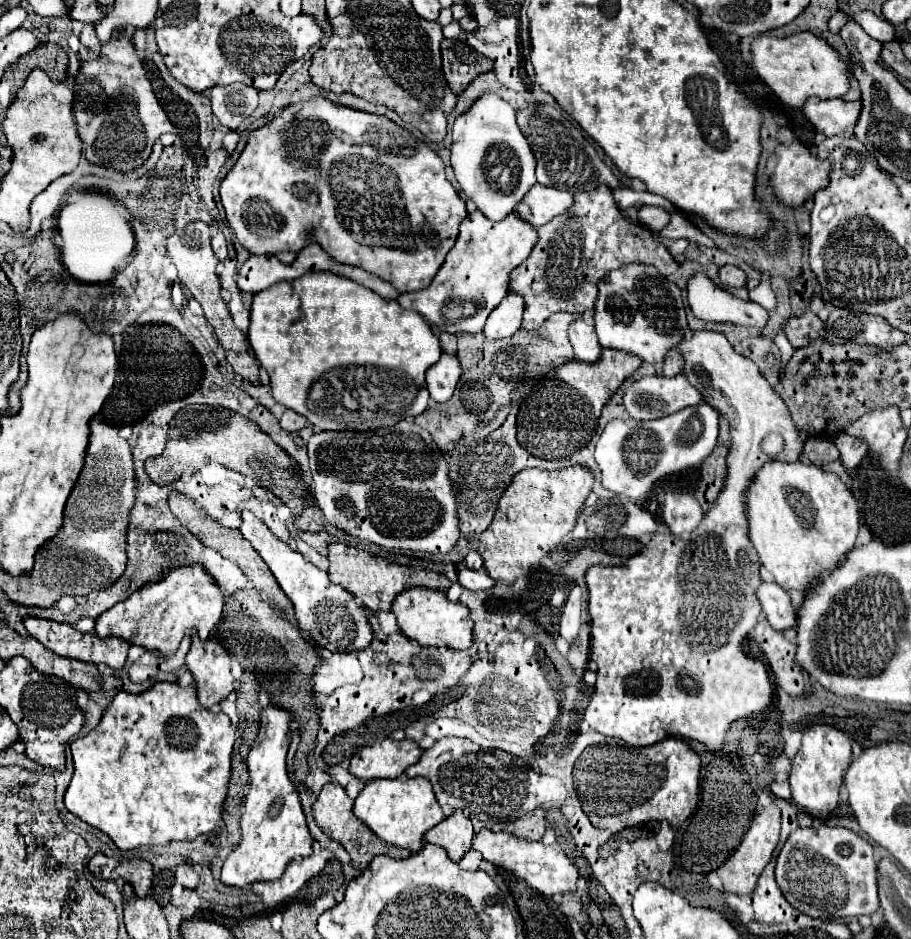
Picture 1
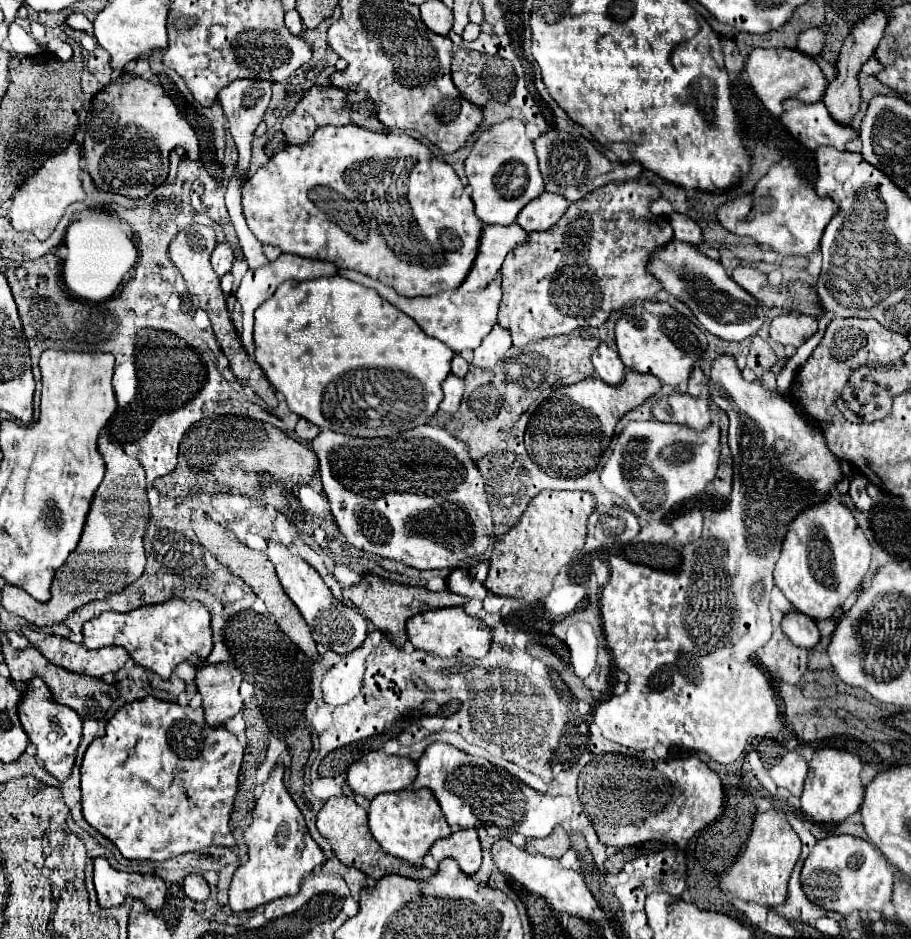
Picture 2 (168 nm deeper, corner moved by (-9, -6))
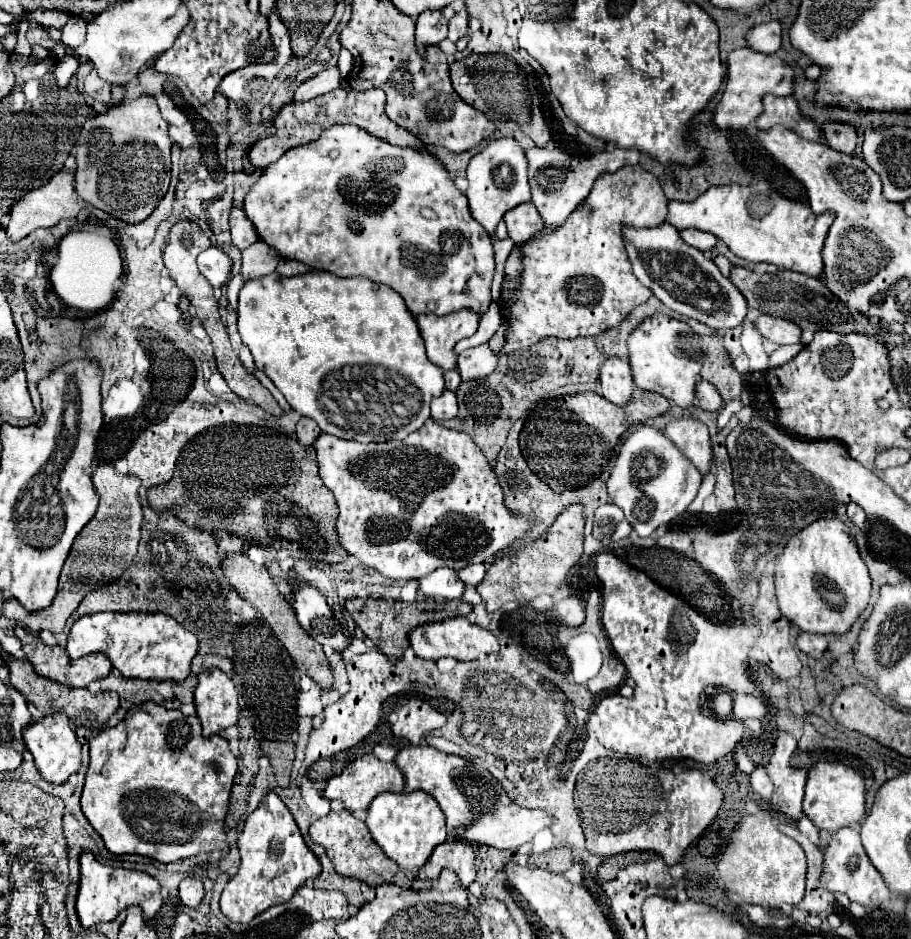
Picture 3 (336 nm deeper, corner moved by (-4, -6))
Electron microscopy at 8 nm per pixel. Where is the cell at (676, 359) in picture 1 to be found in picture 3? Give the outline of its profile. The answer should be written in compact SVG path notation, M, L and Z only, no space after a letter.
M706 380L698 382L698 392L696 392L696 402L700 408L710 410L710 412L720 412L720 408L724 406L724 400L720 396L720 392Z

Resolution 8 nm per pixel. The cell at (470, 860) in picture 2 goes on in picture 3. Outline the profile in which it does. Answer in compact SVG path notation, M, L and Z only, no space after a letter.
M444 842L436 848L430 864L426 864L426 878L436 880L444 868L454 870L462 886L470 886L476 880L476 854L470 844Z

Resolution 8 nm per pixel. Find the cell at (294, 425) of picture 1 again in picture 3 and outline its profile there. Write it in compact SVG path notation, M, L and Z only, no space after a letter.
M300 418L298 426L296 426L296 436L302 444L314 444L316 438L322 434L322 430L318 428L318 424L310 418Z

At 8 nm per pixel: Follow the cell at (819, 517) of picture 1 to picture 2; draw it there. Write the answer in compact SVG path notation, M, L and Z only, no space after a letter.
M829 496L823 502L803 508L791 520L787 534L783 538L781 558L775 564L775 584L787 596L787 600L793 604L795 610L799 610L811 618L831 618L835 614L835 610L839 610L847 602L847 598L861 588L861 584L869 572L869 562L871 562L871 546L869 546L869 540L865 538L863 530L859 528L851 508L847 504L843 504L841 500Z

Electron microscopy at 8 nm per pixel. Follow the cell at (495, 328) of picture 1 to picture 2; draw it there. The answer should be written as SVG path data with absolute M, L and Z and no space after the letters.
M495 324L491 334L475 350L473 364L479 368L493 368L509 348L511 348L511 332L501 324Z

